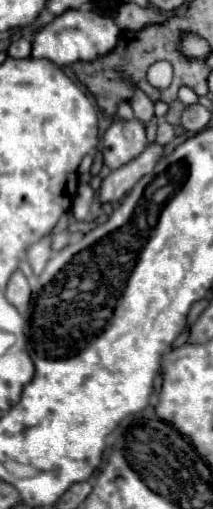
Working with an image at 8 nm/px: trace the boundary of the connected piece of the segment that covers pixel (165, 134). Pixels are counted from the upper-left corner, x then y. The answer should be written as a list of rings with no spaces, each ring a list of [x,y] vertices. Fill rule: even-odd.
[[[160,121],[156,141],[160,141],[162,145],[168,145],[172,139],[174,139],[174,125],[170,125],[168,121]]]

